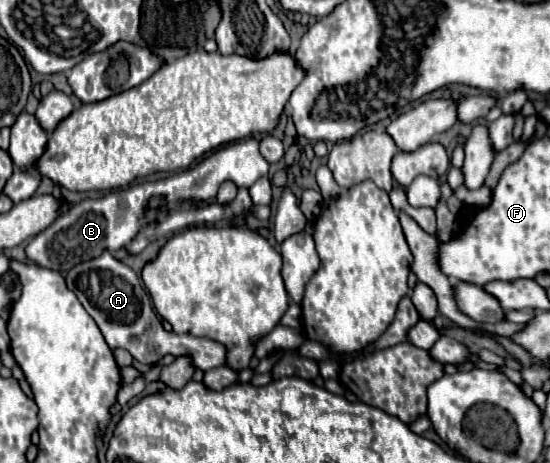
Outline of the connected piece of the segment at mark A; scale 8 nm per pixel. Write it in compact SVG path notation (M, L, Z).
M103 251L101 257L79 263L77 267L73 267L71 271L65 273L65 279L67 279L67 285L79 297L79 301L83 303L85 311L95 319L97 327L101 329L101 333L111 349L123 347L139 363L145 363L145 365L159 363L161 357L167 353L171 353L175 357L189 355L189 357L193 357L193 365L203 371L221 367L225 363L227 347L223 343L193 337L193 335L167 333L161 327L157 315L153 313L149 295L139 279L139 275L135 275L133 269L127 267L125 263L117 261L111 251Z

